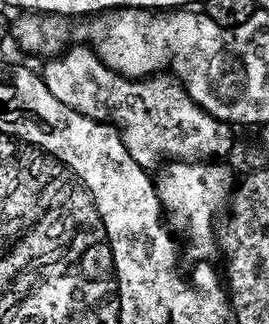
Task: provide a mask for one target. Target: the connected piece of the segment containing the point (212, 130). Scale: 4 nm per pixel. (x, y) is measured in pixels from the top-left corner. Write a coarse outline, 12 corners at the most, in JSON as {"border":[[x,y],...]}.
{"border":[[94,48],[41,75],[69,110],[113,124],[142,168],[219,162],[232,125],[174,75],[132,78]]}

